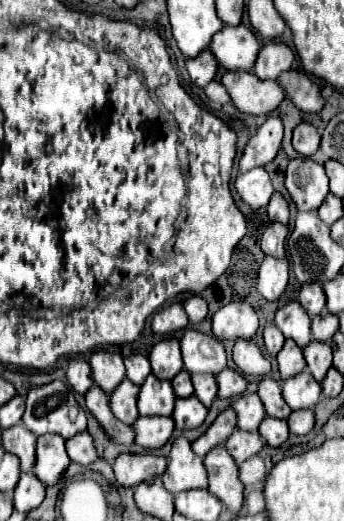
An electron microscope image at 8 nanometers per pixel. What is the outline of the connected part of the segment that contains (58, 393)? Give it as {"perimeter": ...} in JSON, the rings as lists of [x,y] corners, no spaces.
{"perimeter":[[[55,380],[51,384],[39,386],[39,388],[31,388],[25,396],[25,414],[23,414],[23,424],[27,430],[31,430],[35,436],[43,436],[43,434],[59,434],[65,440],[73,438],[75,434],[83,432],[87,428],[87,414],[85,410],[79,408],[79,404],[75,402],[73,392],[69,390],[67,384],[63,384],[61,380]]]}

